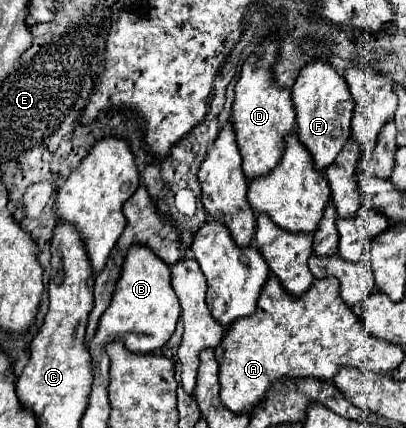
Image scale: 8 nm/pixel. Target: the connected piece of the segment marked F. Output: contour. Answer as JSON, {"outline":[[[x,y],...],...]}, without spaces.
{"outline":[[[313,61],[305,65],[291,87],[291,97],[297,113],[297,137],[305,145],[305,149],[313,157],[313,165],[317,171],[325,171],[343,145],[351,137],[351,113],[353,113],[353,97],[347,89],[347,83],[337,71],[325,61]]]}

